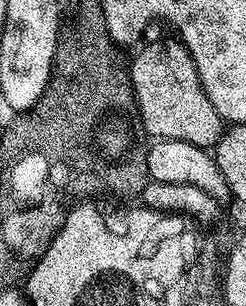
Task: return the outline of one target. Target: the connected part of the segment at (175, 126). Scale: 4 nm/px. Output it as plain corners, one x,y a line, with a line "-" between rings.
183,41
150,42
136,58
131,58
130,72
138,121
143,132
147,136
149,133
149,138
161,141
182,139
182,143
194,143
194,147
206,150
211,150
220,141
226,122
218,115
214,103
210,103

